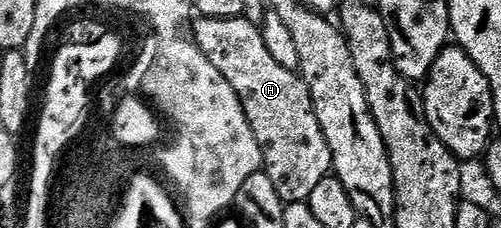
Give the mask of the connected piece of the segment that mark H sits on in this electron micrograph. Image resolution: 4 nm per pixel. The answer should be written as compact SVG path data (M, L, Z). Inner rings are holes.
M199 17L193 23L195 43L217 65L221 77L233 85L245 117L257 137L263 158L262 170L283 199L284 204L306 203L314 187L332 174L331 150L317 121L315 106L303 76L277 65L265 45L258 22L237 19Z

